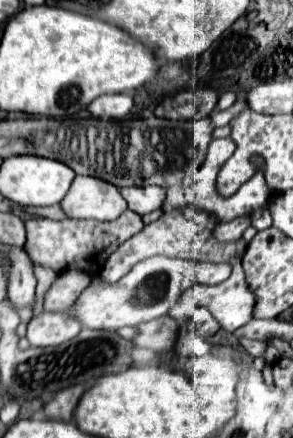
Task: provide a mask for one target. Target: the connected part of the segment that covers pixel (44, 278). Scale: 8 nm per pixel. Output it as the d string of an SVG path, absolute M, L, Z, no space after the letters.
M34 266L34 272L36 272L36 278L38 278L38 290L36 290L36 300L38 300L38 306L34 308L34 316L42 312L42 300L44 300L44 294L46 290L52 286L52 282L56 280L56 274L48 268L42 268L42 266Z

